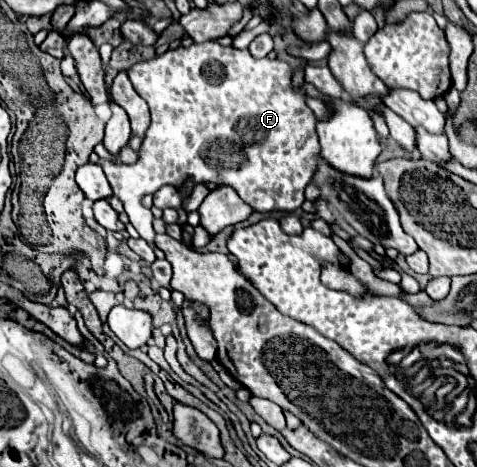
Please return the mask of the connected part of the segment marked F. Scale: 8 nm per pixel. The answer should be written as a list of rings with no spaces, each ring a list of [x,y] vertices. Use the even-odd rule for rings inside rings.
[[[193,43],[189,47],[169,49],[165,55],[151,61],[137,63],[129,69],[129,79],[135,91],[147,101],[151,111],[151,125],[145,133],[139,161],[135,165],[121,165],[105,161],[103,169],[111,183],[113,195],[125,205],[129,223],[141,238],[153,243],[156,232],[154,216],[142,204],[143,195],[155,193],[163,185],[179,187],[185,177],[201,177],[201,181],[231,185],[253,211],[295,211],[303,205],[303,191],[317,169],[319,141],[315,133],[315,115],[305,105],[305,95],[327,97],[309,83],[291,89],[291,67],[278,59],[253,59],[247,49],[223,47],[219,43]]]

